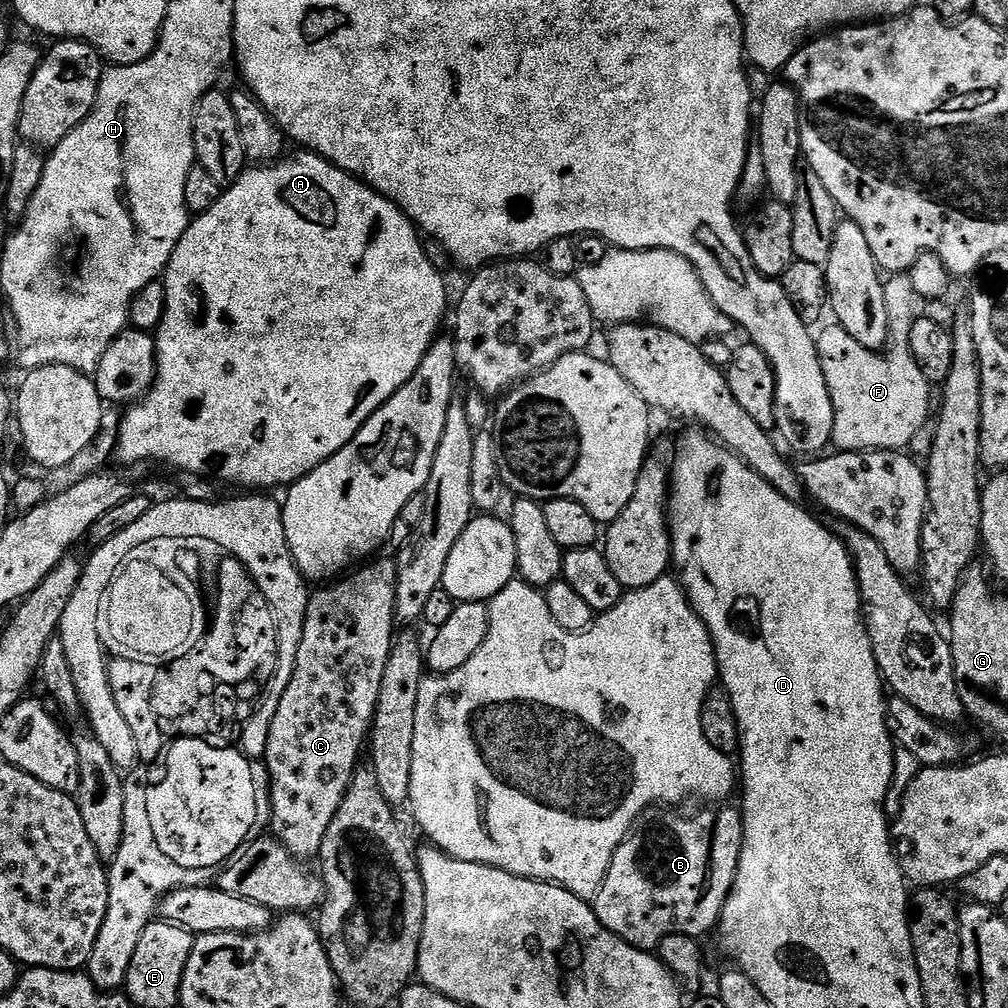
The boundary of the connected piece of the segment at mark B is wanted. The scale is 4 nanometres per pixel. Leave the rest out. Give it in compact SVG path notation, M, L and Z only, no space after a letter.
M653 806L640 817L638 823L629 832L628 837L618 846L614 858L610 862L610 870L602 882L602 886L596 891L594 897L594 907L596 917L610 930L615 936L620 936L627 944L632 944L635 948L645 950L659 949L660 943L668 936L690 936L693 938L704 938L708 931L715 929L720 922L728 895L732 892L734 878L738 874L740 865L740 855L744 846L744 818L739 807L724 808L728 806L716 806L713 812L700 812L697 816L683 816L680 810L673 810L668 806Z

